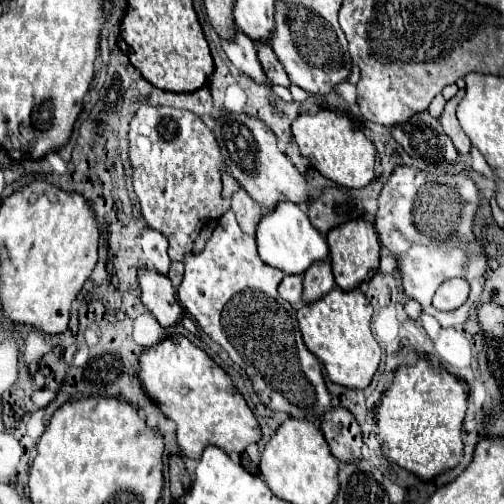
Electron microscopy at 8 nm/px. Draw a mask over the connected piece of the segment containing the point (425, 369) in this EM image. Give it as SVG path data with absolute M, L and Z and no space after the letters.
M419 359L415 365L403 365L395 371L393 385L383 395L375 421L383 455L415 473L421 479L433 479L445 469L453 469L463 451L461 425L467 409L467 389L463 381L451 377L443 365Z

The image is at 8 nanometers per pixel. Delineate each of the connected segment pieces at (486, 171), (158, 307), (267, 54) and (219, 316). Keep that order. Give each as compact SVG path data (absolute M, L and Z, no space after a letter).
M473 147L471 149L471 167L475 169L475 171L479 171L479 173L483 173L483 175L487 175L487 177L493 177L493 173L491 173L491 169L489 169L489 165L485 163L485 159L483 159L483 155Z
M139 269L137 281L143 291L141 303L155 315L155 319L163 327L179 321L183 309L175 299L173 285L167 275L159 275L155 269Z
M259 41L259 43L255 43L255 51L257 51L259 63L261 63L261 67L263 67L263 71L265 71L267 79L269 79L273 85L283 85L283 87L289 87L289 85L291 85L291 81L289 81L287 73L283 71L281 63L277 61L277 57L275 57L273 49L271 49L267 43Z
M227 211L219 219L219 225L215 227L205 249L201 253L187 255L183 263L185 275L177 289L179 303L197 321L201 331L205 331L215 343L219 343L229 353L233 363L247 373L261 403L271 411L283 411L293 419L319 423L331 407L331 393L323 379L323 367L303 343L295 309L277 295L277 285L281 283L283 273L275 267L267 267L267 263L259 259L255 237L241 231L235 213Z

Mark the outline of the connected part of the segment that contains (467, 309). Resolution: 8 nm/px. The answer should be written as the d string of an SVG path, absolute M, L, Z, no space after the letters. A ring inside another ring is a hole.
M399 165L393 169L389 181L379 195L379 209L375 217L375 229L381 245L397 257L397 271L401 275L403 293L423 305L423 313L433 315L441 327L465 325L473 317L485 285L485 271L489 257L483 243L477 241L473 225L481 207L479 189L469 175L451 175L453 183L441 183L429 179L429 173ZM461 277L471 285L471 293L465 305L455 311L443 313L431 305L431 299L439 285L447 279Z

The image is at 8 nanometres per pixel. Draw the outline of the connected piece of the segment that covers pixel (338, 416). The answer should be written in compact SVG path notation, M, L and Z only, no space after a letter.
M331 409L321 421L321 431L331 447L331 453L339 461L355 461L361 457L363 433L349 409Z

